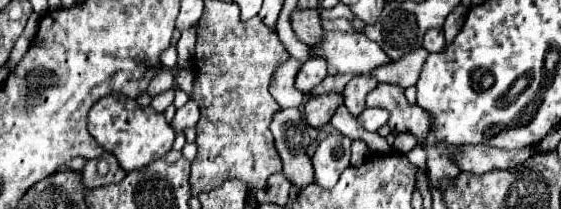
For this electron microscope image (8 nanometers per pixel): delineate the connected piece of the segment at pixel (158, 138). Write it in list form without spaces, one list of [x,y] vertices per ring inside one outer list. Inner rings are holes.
[[[121,93],[107,95],[91,107],[87,129],[103,147],[103,151],[117,157],[119,165],[127,173],[135,171],[135,167],[147,167],[147,163],[163,157],[167,151],[171,151],[171,145],[175,141],[175,131],[165,121],[163,113],[157,113],[153,107],[141,107],[135,99],[129,99]]]

